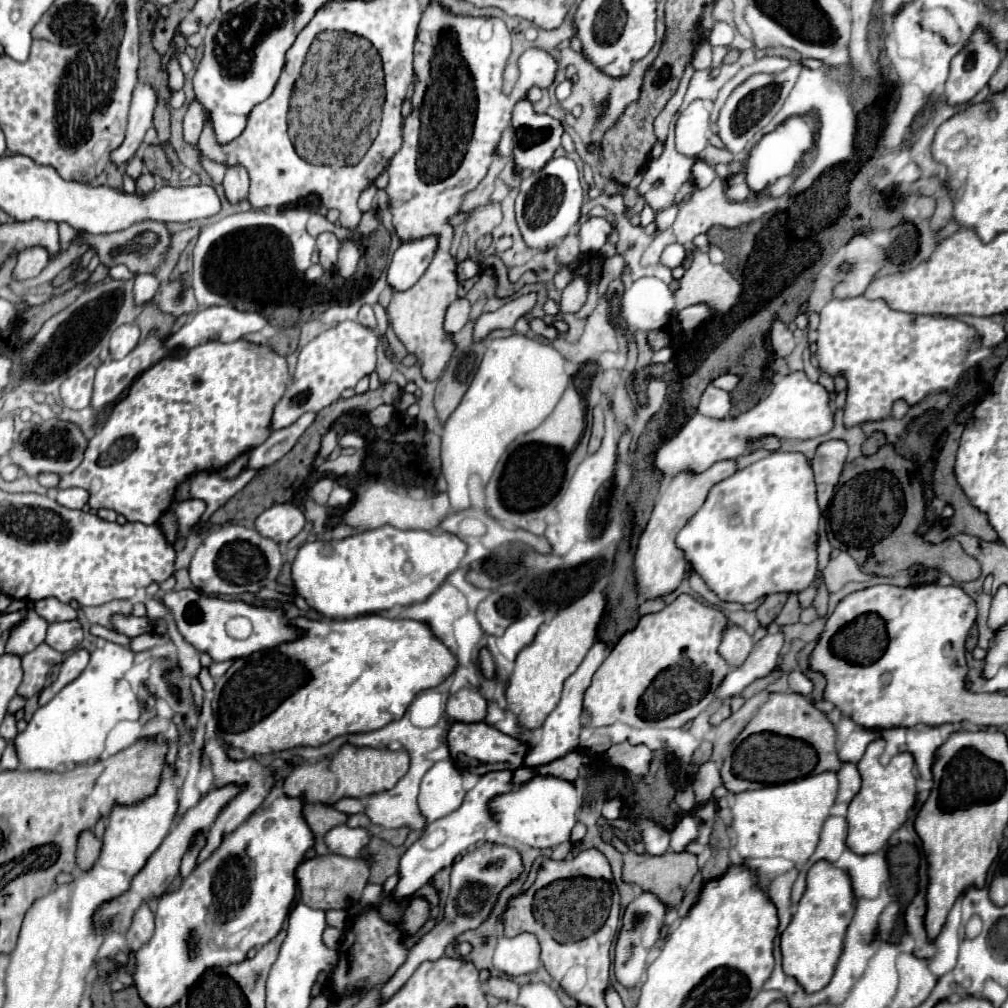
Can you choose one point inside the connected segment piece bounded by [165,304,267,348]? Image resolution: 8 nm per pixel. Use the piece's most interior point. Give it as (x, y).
(224, 323)

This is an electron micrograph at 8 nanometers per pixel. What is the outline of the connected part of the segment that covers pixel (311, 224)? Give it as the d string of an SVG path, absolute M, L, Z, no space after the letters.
M313 212L311 218L309 218L309 222L307 222L307 232L309 232L311 236L319 236L321 232L327 232L327 230L329 230L329 232L335 232L335 234L343 234L343 232L345 232L345 240L351 238L351 232L349 232L349 230L337 228L337 226L331 224L323 214Z

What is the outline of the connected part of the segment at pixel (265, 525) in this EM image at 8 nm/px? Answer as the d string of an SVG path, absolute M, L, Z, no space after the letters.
M275 504L255 520L255 530L277 544L287 544L305 526L303 512L293 504Z

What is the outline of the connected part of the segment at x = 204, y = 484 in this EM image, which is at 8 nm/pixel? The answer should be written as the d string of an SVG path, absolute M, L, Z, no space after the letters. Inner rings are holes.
M253 468L243 470L233 480L223 480L217 472L199 472L191 477L190 496L196 499L205 500L207 510L201 518L201 522L209 520L209 516L221 508L229 498L233 498L251 478L255 476Z

